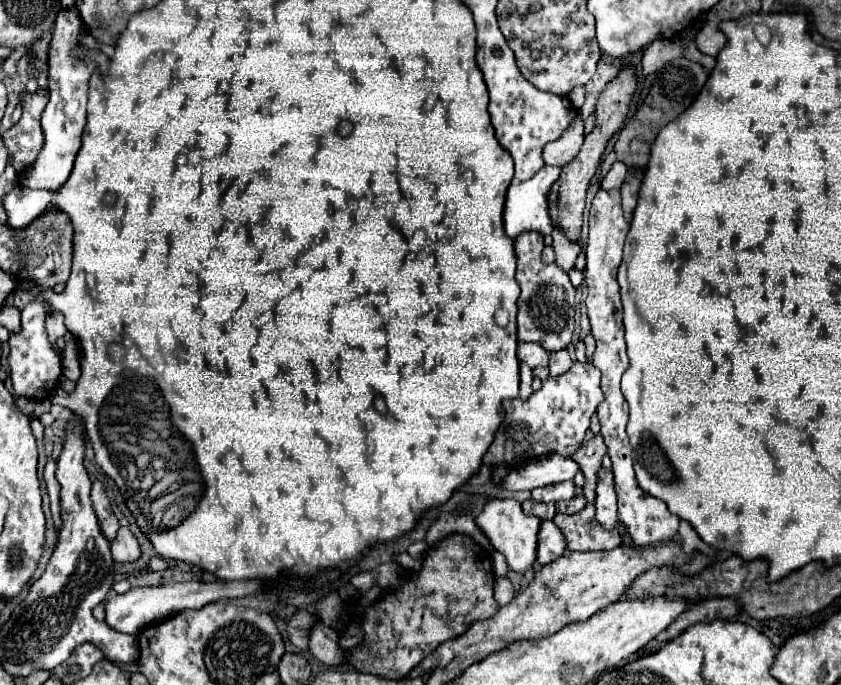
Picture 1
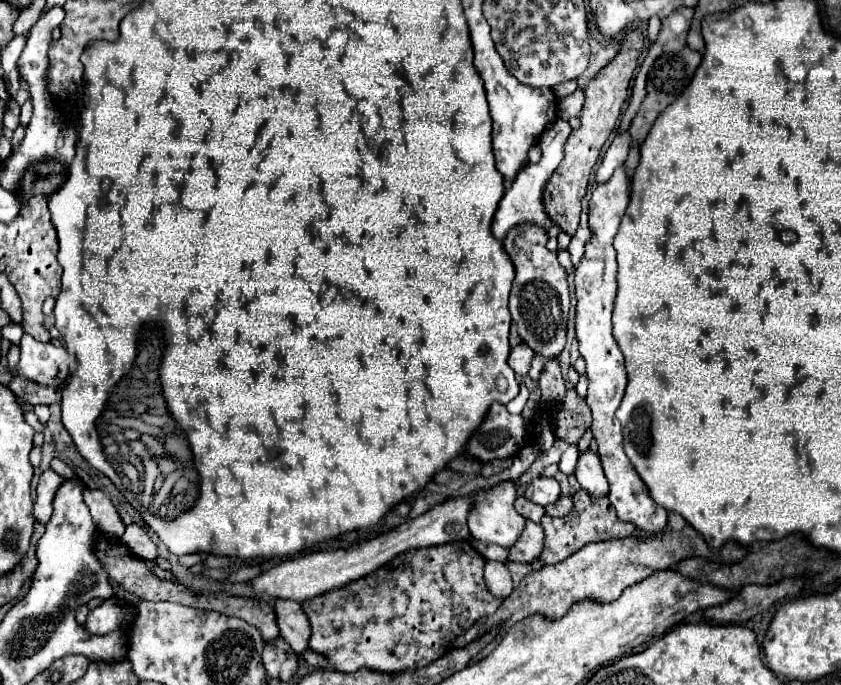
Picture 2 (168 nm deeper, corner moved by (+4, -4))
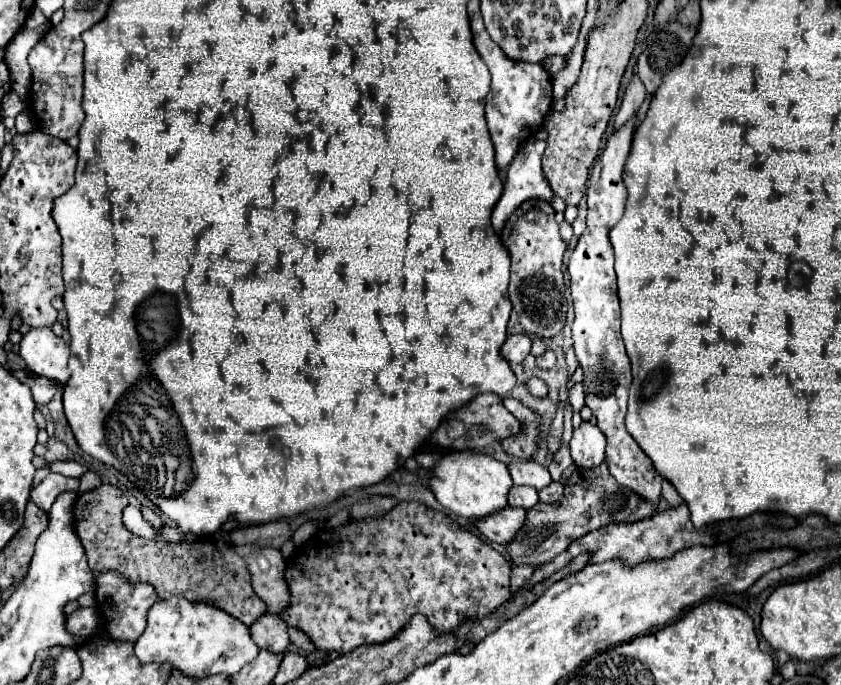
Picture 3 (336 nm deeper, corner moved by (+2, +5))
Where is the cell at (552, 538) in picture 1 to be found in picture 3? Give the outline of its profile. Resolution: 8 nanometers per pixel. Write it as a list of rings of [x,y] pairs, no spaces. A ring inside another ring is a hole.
[[[508,506],[502,512],[496,512],[494,516],[486,516],[486,520],[478,520],[476,526],[486,536],[486,540],[504,546],[516,538],[524,522],[526,522],[526,510]]]

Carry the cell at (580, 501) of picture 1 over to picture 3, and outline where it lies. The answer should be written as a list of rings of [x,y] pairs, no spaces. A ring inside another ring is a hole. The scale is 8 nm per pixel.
[[[552,482],[550,486],[546,486],[544,490],[538,492],[540,494],[540,502],[548,502],[548,504],[556,504],[560,502],[562,494],[564,494],[564,486],[560,482]]]

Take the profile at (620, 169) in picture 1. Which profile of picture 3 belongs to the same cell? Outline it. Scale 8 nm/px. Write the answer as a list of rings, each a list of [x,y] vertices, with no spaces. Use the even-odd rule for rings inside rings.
[[[638,76],[632,78],[630,86],[626,88],[624,92],[624,98],[622,98],[622,104],[620,104],[620,110],[616,114],[616,122],[614,122],[614,130],[622,128],[640,108],[640,104],[644,102],[646,98],[646,90],[644,90],[644,84],[638,80]]]

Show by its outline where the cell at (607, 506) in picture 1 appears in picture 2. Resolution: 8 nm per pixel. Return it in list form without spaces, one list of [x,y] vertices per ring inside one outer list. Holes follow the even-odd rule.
[[[586,449],[580,453],[574,475],[576,475],[576,481],[580,483],[580,487],[586,489],[592,497],[602,497],[608,493],[608,481],[602,473],[600,457],[594,451]]]

